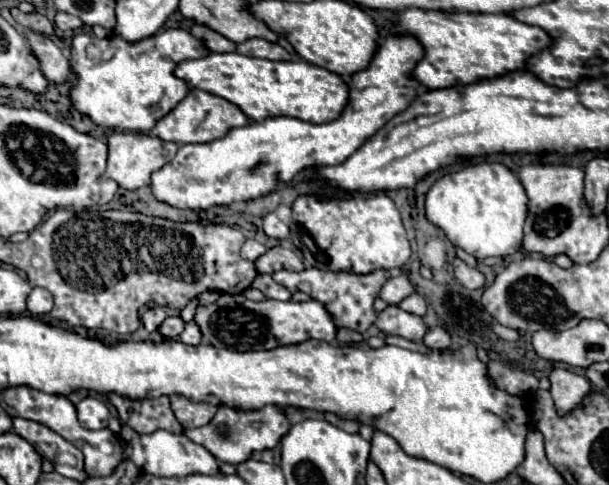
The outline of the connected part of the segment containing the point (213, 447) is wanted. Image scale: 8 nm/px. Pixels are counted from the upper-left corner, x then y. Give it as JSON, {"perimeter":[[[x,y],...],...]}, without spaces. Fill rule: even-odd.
{"perimeter":[[[221,405],[215,413],[215,417],[199,427],[199,429],[191,429],[185,431],[185,435],[193,441],[203,445],[213,457],[217,457],[219,461],[231,463],[231,465],[239,465],[245,459],[249,459],[249,455],[253,451],[263,451],[263,449],[273,449],[279,445],[281,437],[289,431],[289,421],[283,415],[283,411],[279,411],[275,405],[267,405],[263,409],[257,411],[235,411],[227,405]]]}

